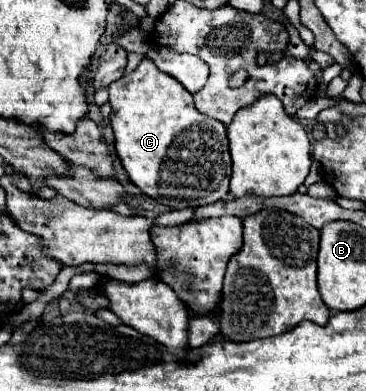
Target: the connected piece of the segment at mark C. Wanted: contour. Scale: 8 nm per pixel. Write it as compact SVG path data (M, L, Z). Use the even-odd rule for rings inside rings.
M144 59L132 73L126 73L118 81L110 83L108 89L112 105L110 123L116 137L116 153L124 169L128 171L132 183L140 187L142 193L170 209L202 207L208 203L222 201L228 195L232 163L226 127L220 121L202 115L194 107L192 95L184 87L180 87L176 79L158 71L150 59Z

